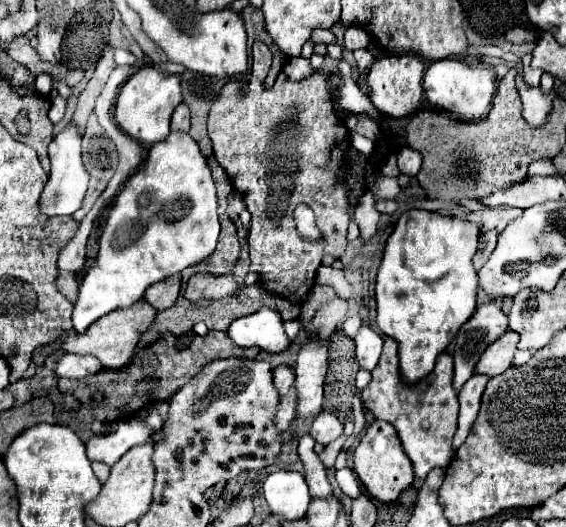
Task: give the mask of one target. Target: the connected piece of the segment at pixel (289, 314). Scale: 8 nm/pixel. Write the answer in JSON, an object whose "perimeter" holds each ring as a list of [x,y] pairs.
{"perimeter":[[[278,297],[276,311],[280,311],[280,317],[282,317],[282,321],[284,321],[284,323],[288,323],[288,321],[294,321],[294,319],[298,319],[300,305],[292,305],[290,301],[284,301],[284,297]]]}

